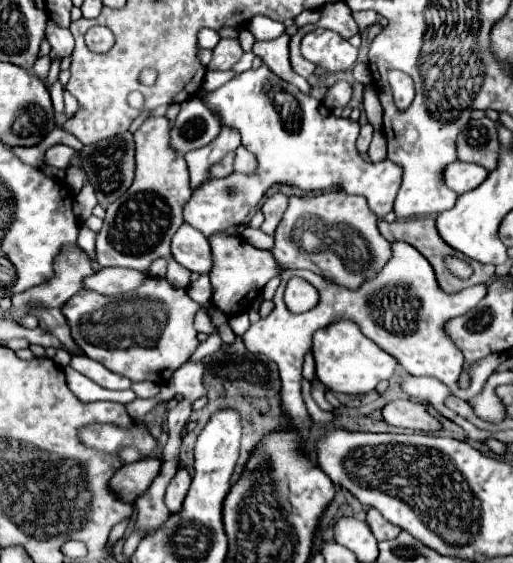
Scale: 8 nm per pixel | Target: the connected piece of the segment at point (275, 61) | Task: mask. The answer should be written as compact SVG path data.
M281 35L273 41L255 41L253 45L253 53L257 57L263 59L263 63L277 75L281 77L283 81L295 85L301 93L309 95L311 91L311 85L307 79L303 79L301 75L297 75L293 69L291 69L291 63L289 63L289 35Z

